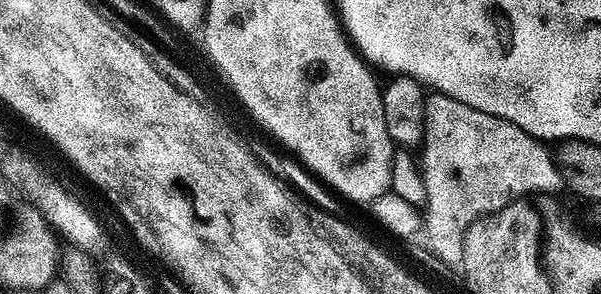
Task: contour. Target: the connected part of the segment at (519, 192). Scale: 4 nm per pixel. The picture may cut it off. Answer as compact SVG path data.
M432 94L424 101L424 132L430 132L424 134L430 136L430 140L458 142L454 150L458 150L458 154L462 150L458 160L462 160L466 168L472 224L478 218L502 210L514 200L531 197L531 192L561 191L560 172L549 149L547 152L541 141L514 126L514 122L494 118L494 114L482 114L482 110L474 110L474 106L466 106L449 96Z

